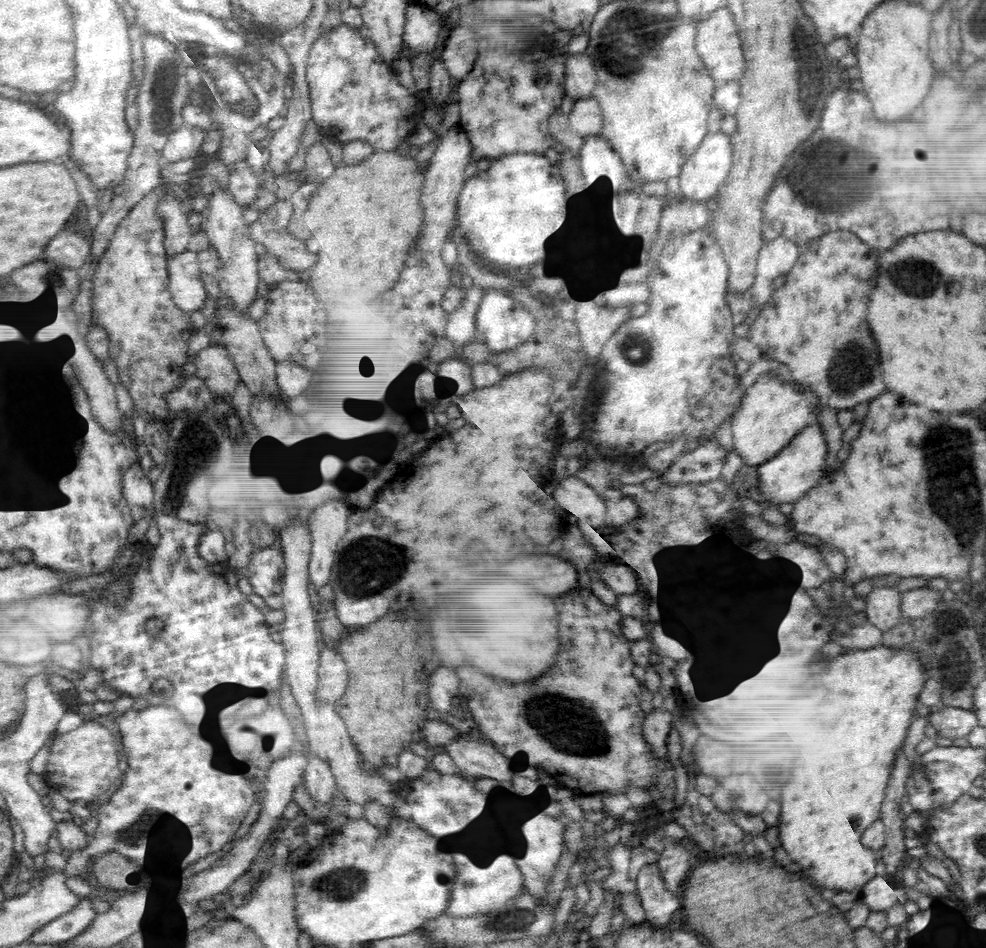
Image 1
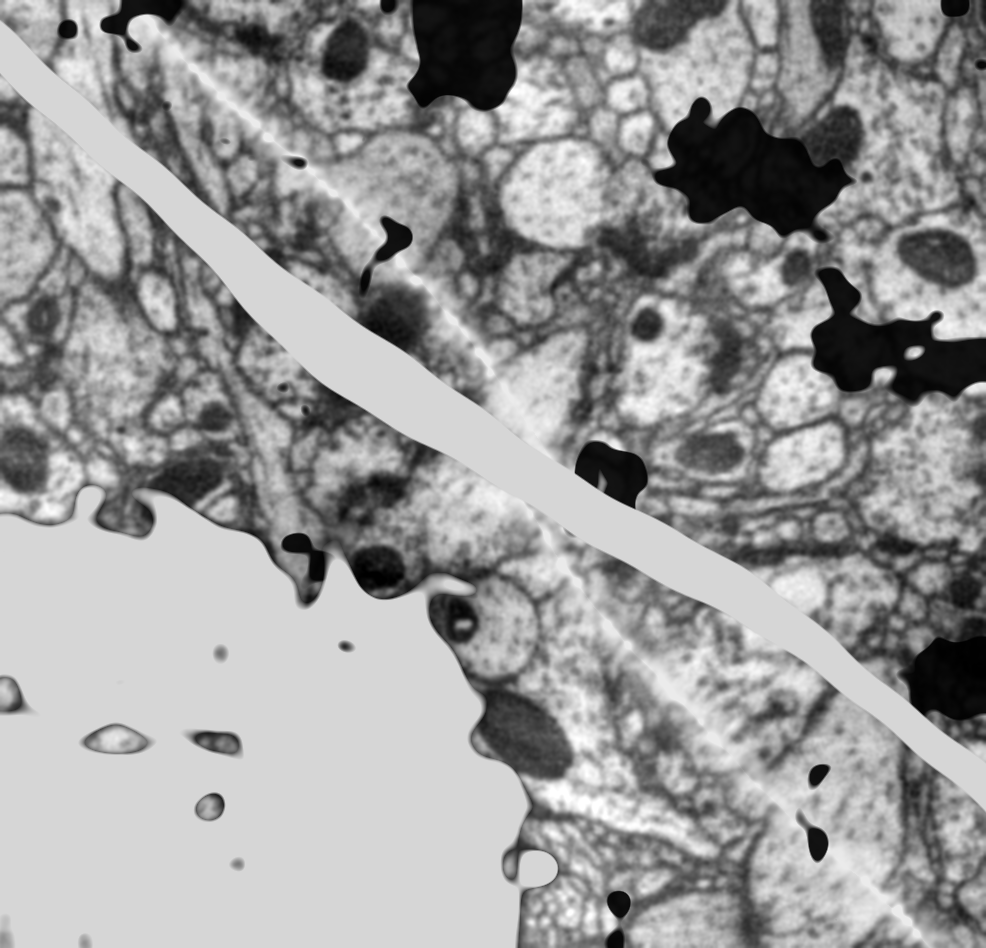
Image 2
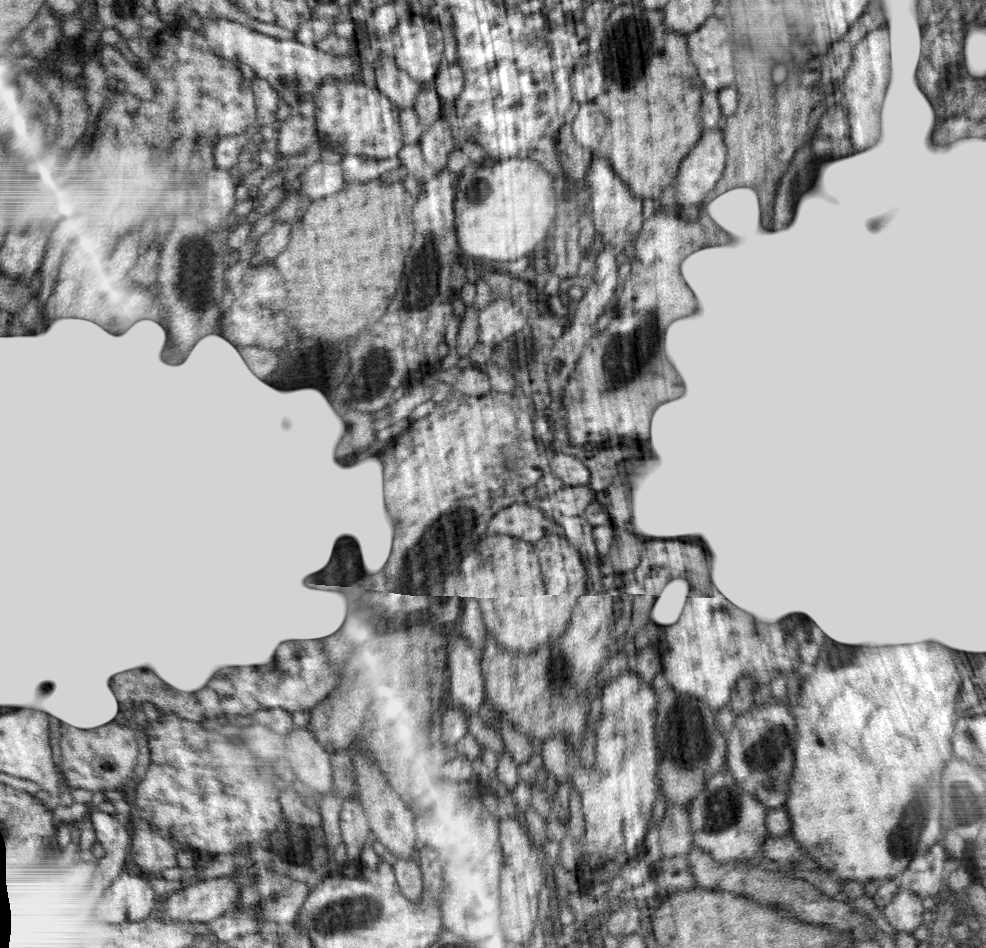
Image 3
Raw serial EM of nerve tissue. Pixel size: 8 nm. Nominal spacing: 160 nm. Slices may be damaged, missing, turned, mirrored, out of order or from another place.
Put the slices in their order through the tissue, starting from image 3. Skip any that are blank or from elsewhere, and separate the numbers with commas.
3, 1, 2

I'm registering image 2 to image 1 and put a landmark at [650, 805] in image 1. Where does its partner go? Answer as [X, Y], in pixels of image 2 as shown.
[606, 838]

